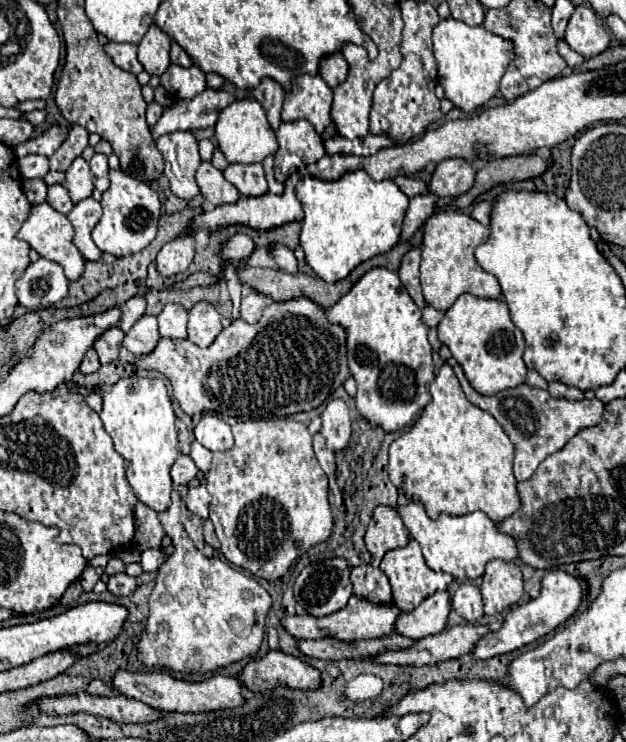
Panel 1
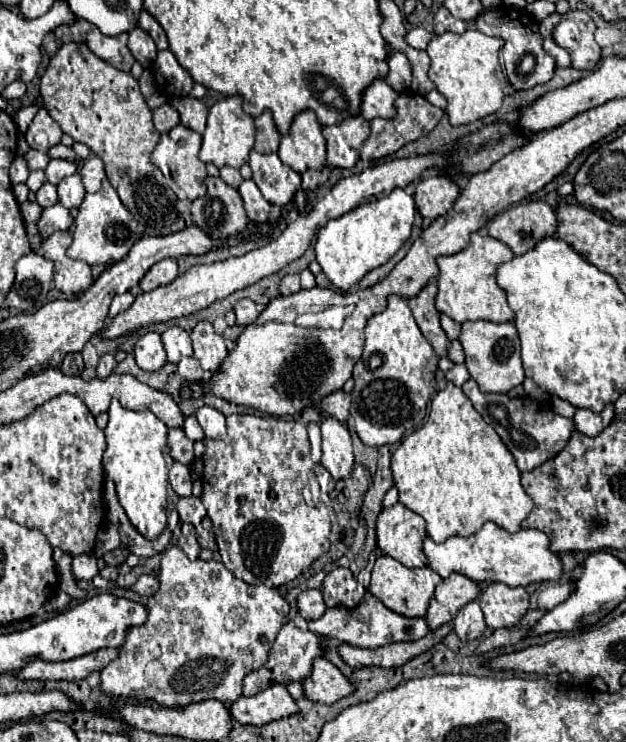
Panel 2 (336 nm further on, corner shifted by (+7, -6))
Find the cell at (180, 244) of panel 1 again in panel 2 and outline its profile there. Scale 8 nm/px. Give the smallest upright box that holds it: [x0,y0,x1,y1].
[139,259,177,291]

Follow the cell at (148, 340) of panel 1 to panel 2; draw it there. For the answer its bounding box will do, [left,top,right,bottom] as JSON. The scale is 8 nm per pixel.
[133,331,167,371]

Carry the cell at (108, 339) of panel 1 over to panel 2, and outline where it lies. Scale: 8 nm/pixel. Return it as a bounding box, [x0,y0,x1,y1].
[97,353,117,377]

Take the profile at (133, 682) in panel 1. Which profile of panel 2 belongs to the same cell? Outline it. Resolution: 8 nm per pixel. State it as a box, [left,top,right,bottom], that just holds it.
[229,685,299,725]

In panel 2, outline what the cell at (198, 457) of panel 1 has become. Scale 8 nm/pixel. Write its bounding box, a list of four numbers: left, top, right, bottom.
[183,415,205,441]

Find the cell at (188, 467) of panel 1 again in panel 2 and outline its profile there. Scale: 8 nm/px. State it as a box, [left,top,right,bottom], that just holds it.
[169,463,191,497]

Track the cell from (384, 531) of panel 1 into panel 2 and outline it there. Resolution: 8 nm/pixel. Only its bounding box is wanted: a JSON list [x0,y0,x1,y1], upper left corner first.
[377,503,427,567]

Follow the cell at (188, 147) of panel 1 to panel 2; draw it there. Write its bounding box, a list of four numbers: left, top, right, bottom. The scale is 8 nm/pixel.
[151,125,207,201]

